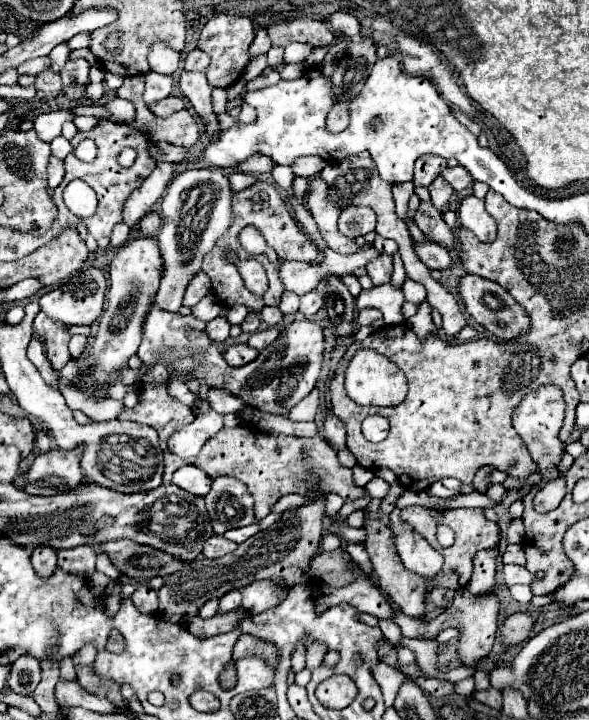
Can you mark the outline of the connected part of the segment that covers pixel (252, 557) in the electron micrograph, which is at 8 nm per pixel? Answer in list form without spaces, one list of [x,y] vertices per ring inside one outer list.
[[[318,484],[304,494],[308,504],[288,508],[282,512],[282,518],[276,520],[270,528],[258,532],[258,536],[252,536],[250,540],[242,542],[234,554],[226,554],[222,558],[198,558],[192,560],[186,568],[180,572],[166,576],[164,586],[158,592],[160,608],[158,612],[162,616],[168,616],[172,622],[188,622],[188,618],[196,616],[198,610],[202,608],[204,602],[210,598],[220,598],[228,590],[234,588],[244,588],[246,584],[254,580],[276,580],[276,582],[286,582],[288,586],[298,584],[298,582],[310,582],[306,576],[310,570],[310,558],[320,552],[320,538],[322,538],[322,518],[324,518],[324,506],[326,498],[318,490]]]

